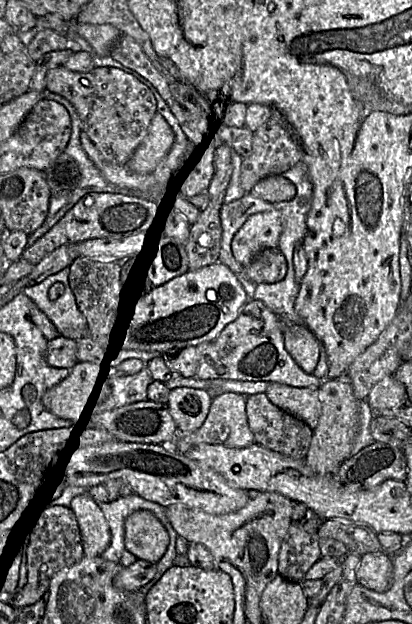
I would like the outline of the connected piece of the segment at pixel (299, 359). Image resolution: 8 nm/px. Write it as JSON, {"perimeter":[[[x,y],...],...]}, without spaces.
{"perimeter":[[[302,323],[284,326],[284,346],[289,355],[306,373],[312,373],[319,361],[321,344]]]}

